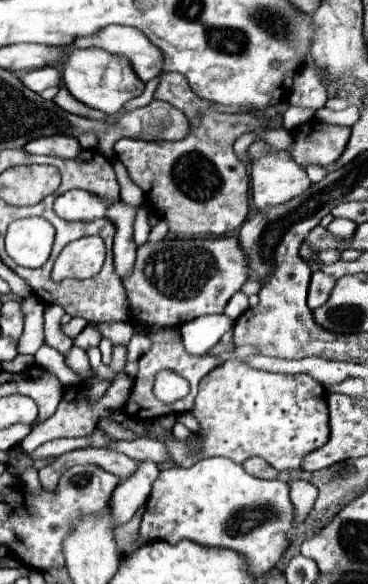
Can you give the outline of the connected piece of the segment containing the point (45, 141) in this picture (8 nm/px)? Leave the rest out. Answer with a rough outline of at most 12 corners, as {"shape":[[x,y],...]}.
{"shape":[[47,136],[25,144],[29,154],[73,160],[81,146],[71,136]]}

